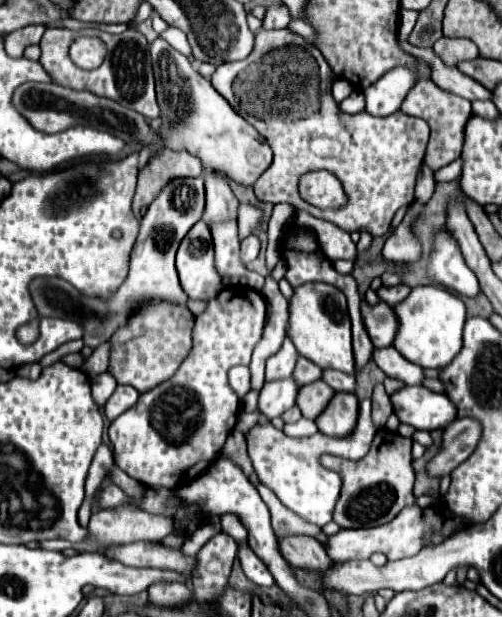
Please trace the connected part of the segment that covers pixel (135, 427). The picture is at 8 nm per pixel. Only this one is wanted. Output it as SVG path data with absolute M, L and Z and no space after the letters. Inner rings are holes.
M229 286L219 296L207 302L205 312L199 314L195 320L193 350L189 358L183 360L179 370L167 382L141 394L137 404L127 412L123 412L109 426L109 438L113 444L115 462L123 472L127 472L131 478L135 478L145 486L153 486L153 488L163 486L173 490L175 486L193 480L197 474L209 468L209 464L215 462L227 436L231 434L237 422L239 408L241 408L239 396L231 390L227 382L227 372L237 364L251 362L253 348L263 338L265 318L267 318L265 298L247 286Z

